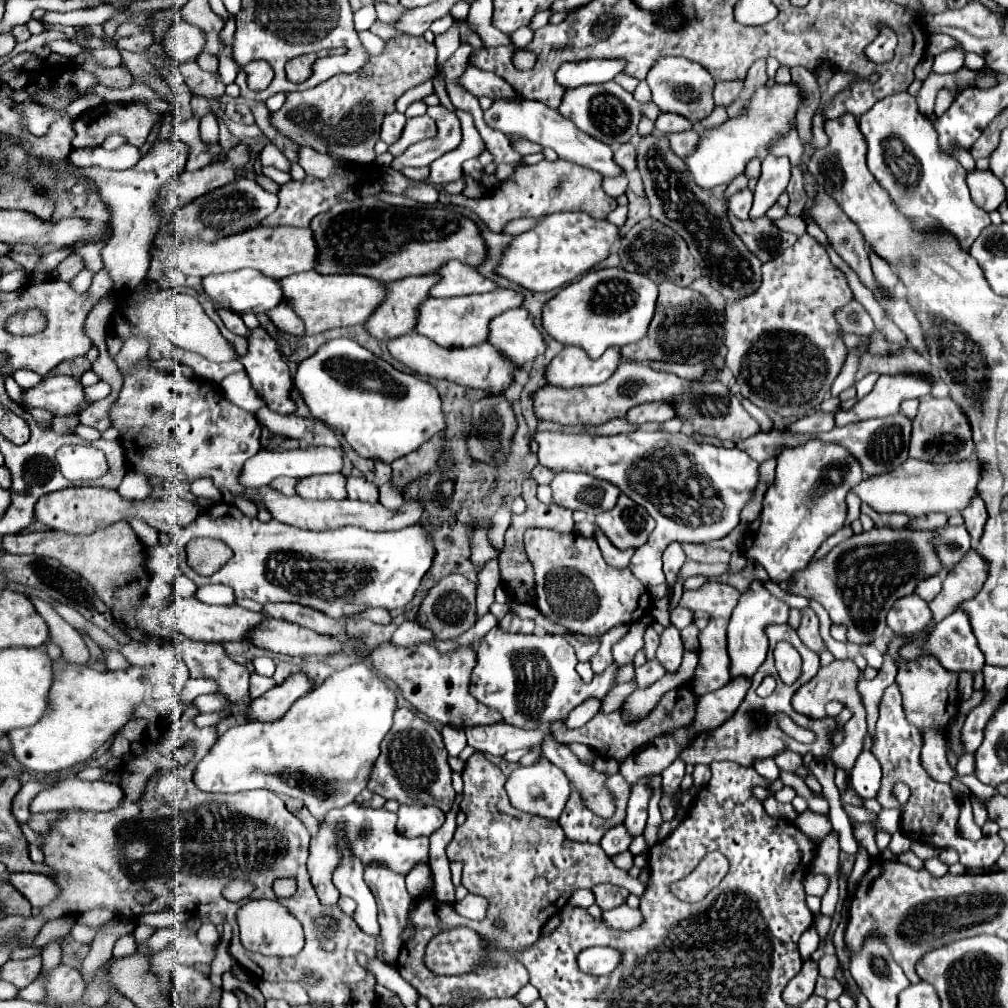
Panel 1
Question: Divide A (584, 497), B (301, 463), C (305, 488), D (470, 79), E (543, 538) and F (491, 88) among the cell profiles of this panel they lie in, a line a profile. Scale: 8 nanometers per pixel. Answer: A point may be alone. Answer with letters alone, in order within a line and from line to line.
A
B
C
D F
E

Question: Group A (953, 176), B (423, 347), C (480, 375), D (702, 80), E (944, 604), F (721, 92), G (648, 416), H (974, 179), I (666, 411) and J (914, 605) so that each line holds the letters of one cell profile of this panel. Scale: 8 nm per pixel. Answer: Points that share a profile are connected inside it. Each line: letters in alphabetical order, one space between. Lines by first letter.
A
B C
D
E
F
G I
H
J

